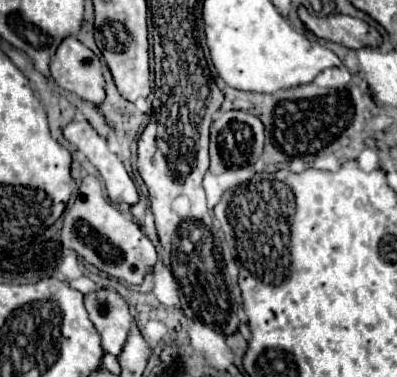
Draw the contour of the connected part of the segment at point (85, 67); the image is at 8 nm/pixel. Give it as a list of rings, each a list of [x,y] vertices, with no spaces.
[[[74,36],[64,38],[62,46],[58,46],[50,60],[50,74],[62,90],[68,90],[92,104],[100,104],[104,100],[102,62]]]

